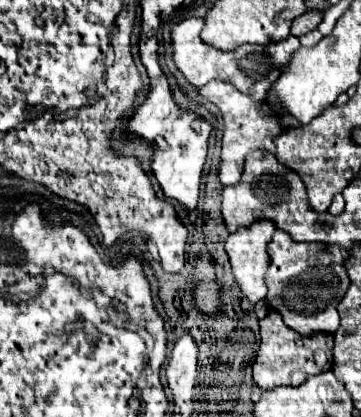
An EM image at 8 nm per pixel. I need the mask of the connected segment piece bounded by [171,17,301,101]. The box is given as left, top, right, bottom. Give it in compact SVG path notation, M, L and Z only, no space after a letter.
M189 17L189 19L185 19L173 27L173 31L171 31L171 35L173 35L173 59L175 59L177 67L189 79L189 83L193 83L195 87L203 87L213 79L229 81L239 91L253 97L255 101L267 101L269 89L279 79L281 71L287 69L293 53L301 47L299 39L295 35L289 35L287 39L283 39L283 43L269 43L267 47L243 45L243 47L237 47L235 51L219 51L217 47L209 47L207 43L201 41L201 29L203 29L201 17Z

